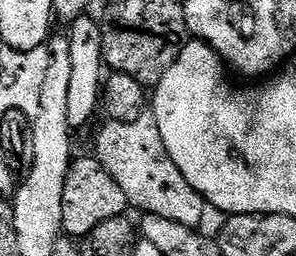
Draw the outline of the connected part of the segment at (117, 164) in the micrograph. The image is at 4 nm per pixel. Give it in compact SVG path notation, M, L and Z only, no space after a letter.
M147 111L140 119L132 119L132 123L107 120L105 124L98 135L96 156L104 171L120 183L127 206L131 210L139 209L139 214L160 215L160 219L172 219L172 223L197 230L208 202L180 175L180 167L172 163L172 155L168 155L168 147L160 139L160 127L156 127L153 112Z

